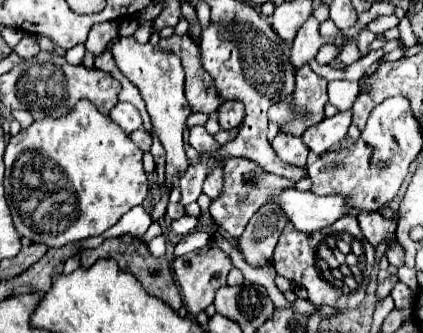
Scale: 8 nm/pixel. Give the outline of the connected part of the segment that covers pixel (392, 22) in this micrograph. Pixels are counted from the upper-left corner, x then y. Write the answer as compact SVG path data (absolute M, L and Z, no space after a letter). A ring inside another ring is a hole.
M381 16L381 18L377 18L377 20L373 20L373 22L369 24L369 30L373 30L375 34L383 34L385 30L395 28L397 24L399 24L397 16Z

